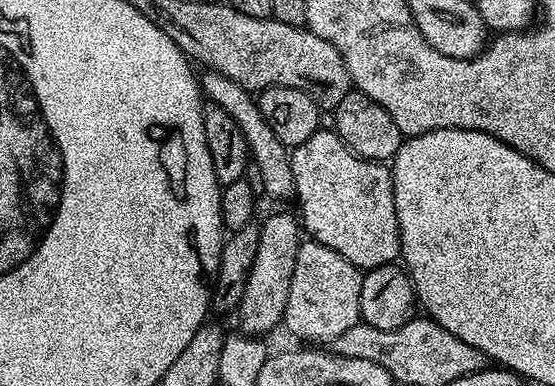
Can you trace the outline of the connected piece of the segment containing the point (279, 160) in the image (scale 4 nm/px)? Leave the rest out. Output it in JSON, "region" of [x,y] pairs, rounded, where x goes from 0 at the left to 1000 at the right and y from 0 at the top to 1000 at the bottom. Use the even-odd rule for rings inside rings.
{"region":[[[369,184],[360,192],[359,218],[362,238],[382,269],[402,277],[423,319],[431,319],[431,339],[438,339],[438,360],[445,360],[449,402],[456,420],[467,433],[474,461],[476,508],[494,510],[506,521],[512,510],[526,513],[535,497],[532,484],[532,453],[524,443],[524,386],[510,373],[503,350],[488,339],[481,308],[474,308],[474,288],[467,288],[463,251],[450,233],[441,231],[423,205],[404,199],[398,189]]]}

